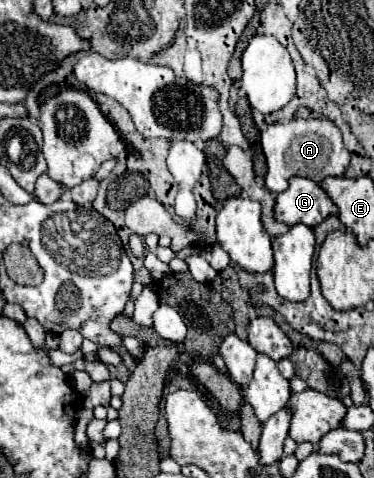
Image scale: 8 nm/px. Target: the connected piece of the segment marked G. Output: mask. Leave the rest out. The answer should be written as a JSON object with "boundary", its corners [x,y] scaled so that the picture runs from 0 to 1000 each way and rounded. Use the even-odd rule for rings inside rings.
{"boundary":[[[778,370],[773,391],[735,416],[735,458],[767,471],[853,471],[869,454],[896,450],[901,433],[853,383],[816,370]]]}

